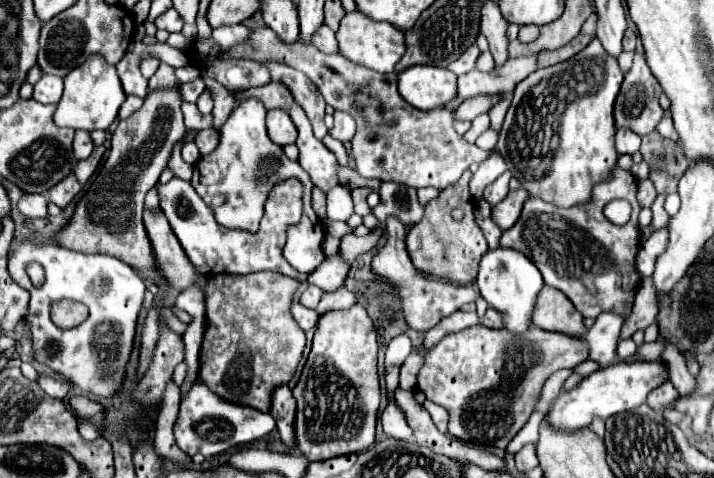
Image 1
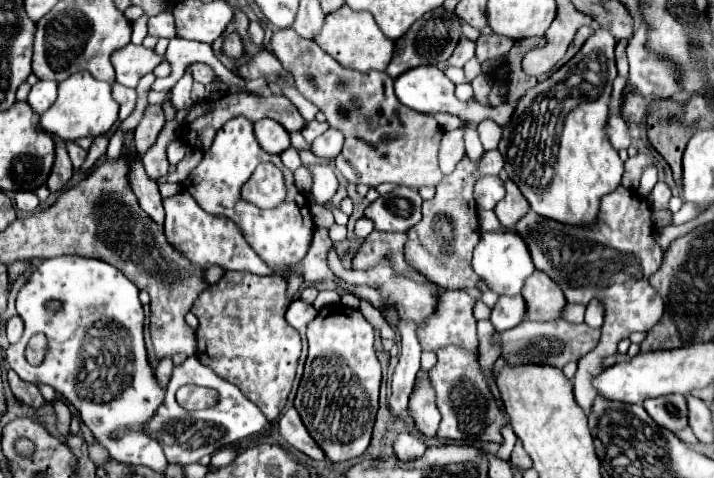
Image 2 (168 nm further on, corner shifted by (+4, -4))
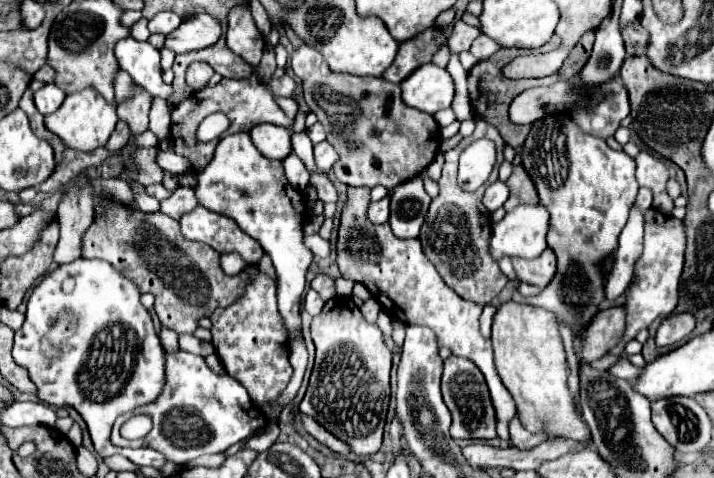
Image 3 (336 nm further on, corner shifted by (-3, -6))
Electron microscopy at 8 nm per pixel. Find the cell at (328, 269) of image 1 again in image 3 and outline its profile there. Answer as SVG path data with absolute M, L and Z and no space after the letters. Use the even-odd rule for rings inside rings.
M385 197L377 203L371 203L367 209L367 219L371 225L387 223L387 219L389 219L389 197Z

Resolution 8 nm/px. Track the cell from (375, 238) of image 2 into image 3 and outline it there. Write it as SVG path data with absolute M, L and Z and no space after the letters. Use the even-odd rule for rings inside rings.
M349 187L349 199L341 213L337 241L337 263L341 275L345 279L363 283L371 291L371 295L381 303L383 311L389 317L401 319L407 325L429 327L437 335L439 347L447 347L453 355L465 357L477 365L485 375L485 381L491 391L493 407L497 413L499 439L507 441L509 447L513 447L507 427L509 421L515 417L515 403L495 371L491 341L485 339L479 331L479 315L483 311L483 305L477 305L475 301L465 301L443 283L433 263L425 257L419 239L399 239L393 235L387 223L371 227L371 223L367 223L365 217L367 207L369 187Z

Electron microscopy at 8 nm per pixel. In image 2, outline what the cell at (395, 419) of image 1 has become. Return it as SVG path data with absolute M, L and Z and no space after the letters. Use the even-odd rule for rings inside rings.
M398 433L394 439L394 451L402 461L416 461L416 457L424 455L426 447L416 437L408 433Z

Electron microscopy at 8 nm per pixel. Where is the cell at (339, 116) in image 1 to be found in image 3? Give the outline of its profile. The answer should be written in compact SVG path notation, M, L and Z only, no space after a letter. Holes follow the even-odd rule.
M323 141L323 143L315 145L315 163L321 171L329 173L331 167L335 165L335 161L337 161L337 151L329 141Z

